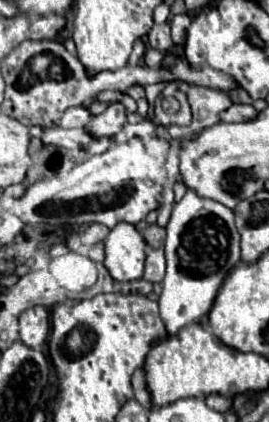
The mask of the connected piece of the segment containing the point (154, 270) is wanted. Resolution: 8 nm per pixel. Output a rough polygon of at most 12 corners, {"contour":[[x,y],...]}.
{"contour":[[147,250],[147,282],[161,282],[165,276],[163,250]]}

